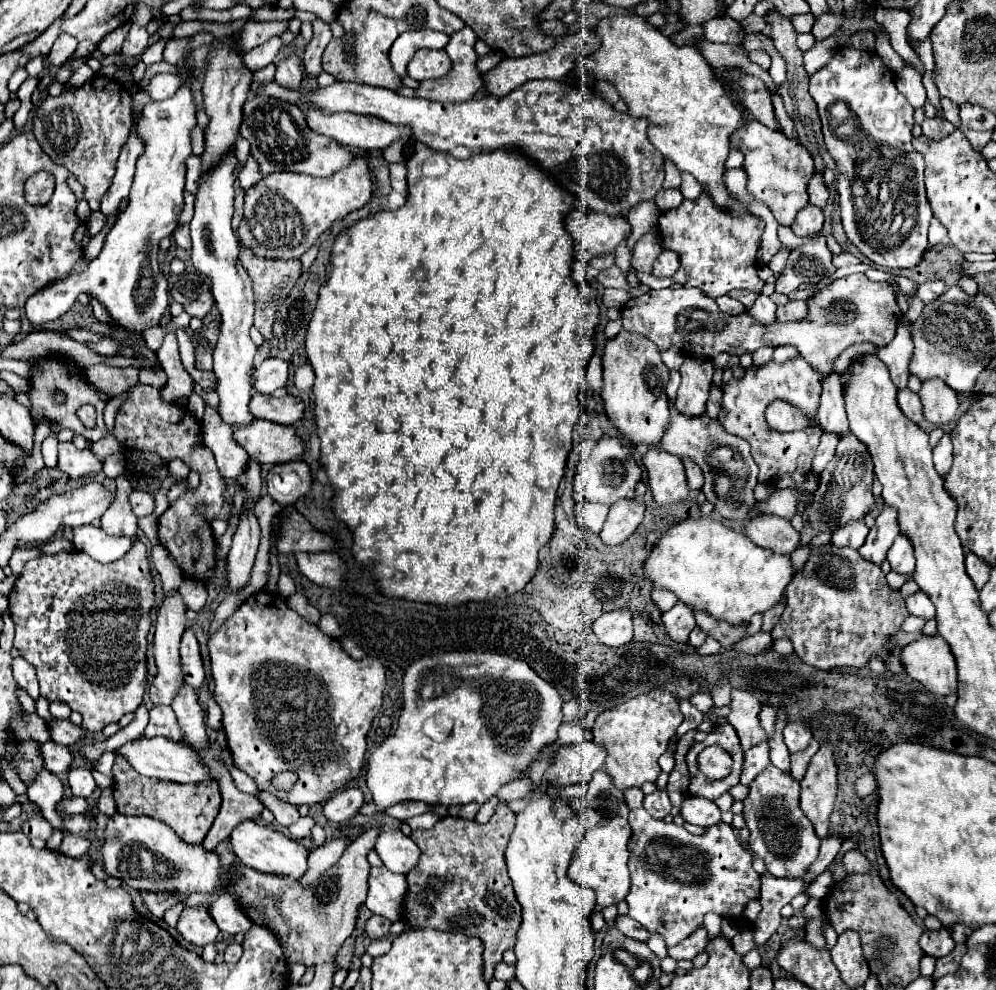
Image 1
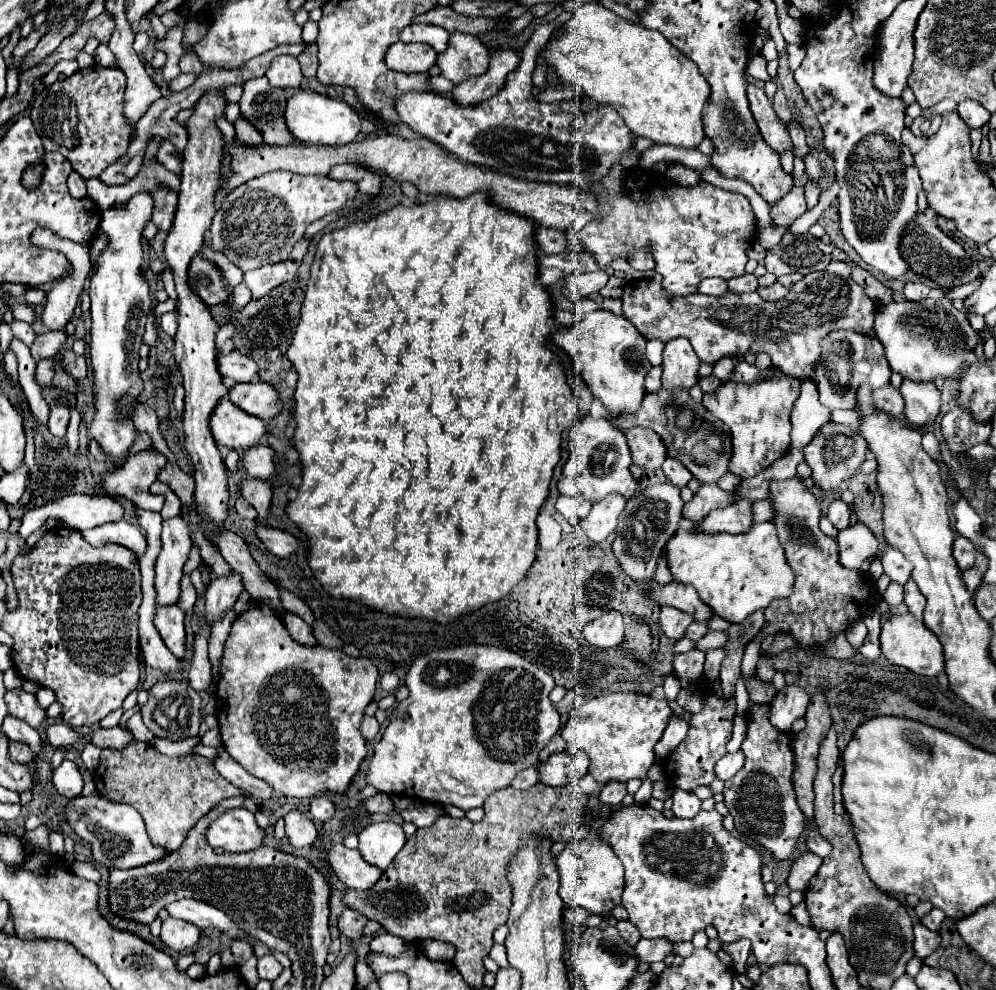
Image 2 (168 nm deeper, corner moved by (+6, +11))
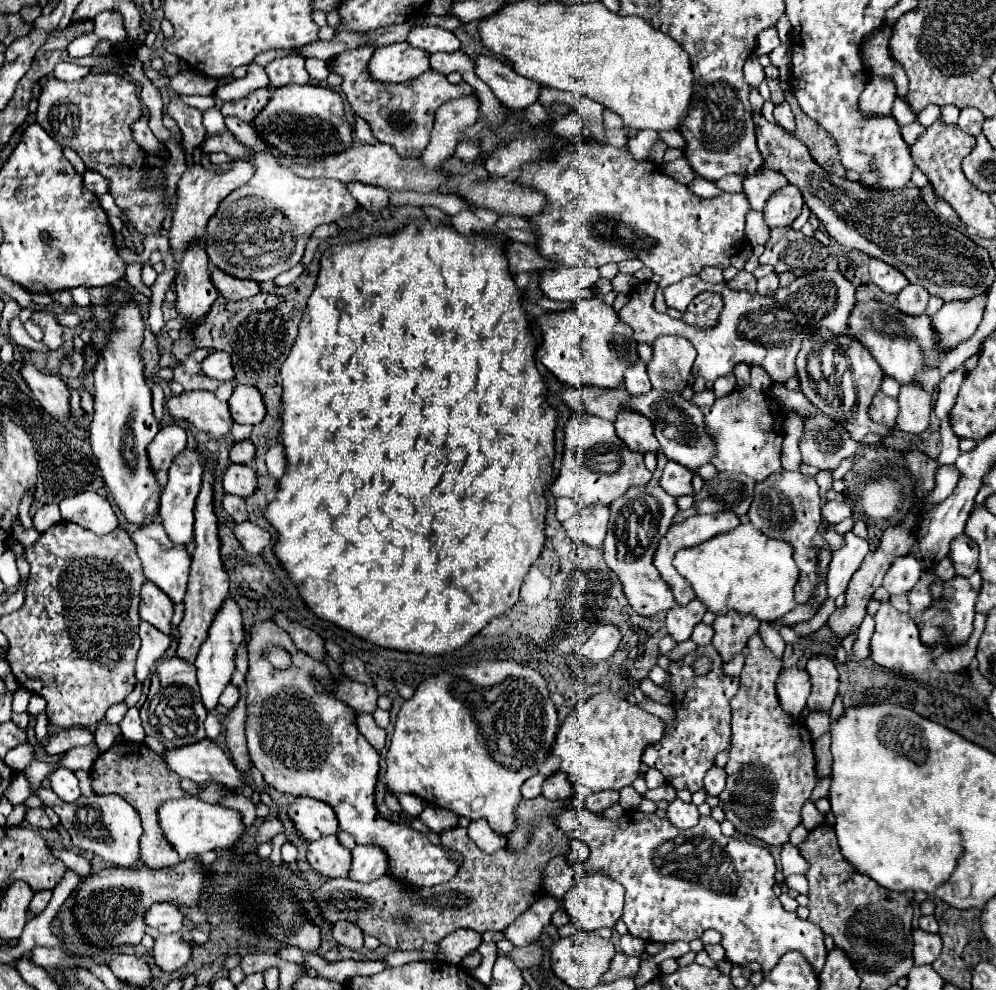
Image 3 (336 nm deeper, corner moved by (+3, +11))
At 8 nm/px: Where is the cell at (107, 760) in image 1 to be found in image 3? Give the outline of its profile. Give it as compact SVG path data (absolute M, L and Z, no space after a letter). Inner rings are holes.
M41 713L40 716L36 716L36 736L40 742L44 742L50 732L48 732L48 718L46 718L46 713Z

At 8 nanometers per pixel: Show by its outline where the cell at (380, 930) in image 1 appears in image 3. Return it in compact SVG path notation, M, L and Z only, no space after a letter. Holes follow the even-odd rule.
M340 920L338 924L332 926L332 936L338 940L340 946L346 946L350 950L360 950L362 948L364 932L356 924Z

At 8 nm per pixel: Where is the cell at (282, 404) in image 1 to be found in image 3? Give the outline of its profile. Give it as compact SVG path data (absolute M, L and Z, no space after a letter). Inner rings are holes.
M236 384L230 400L230 414L234 422L238 424L260 424L266 416L266 404L258 388L246 386L246 384Z

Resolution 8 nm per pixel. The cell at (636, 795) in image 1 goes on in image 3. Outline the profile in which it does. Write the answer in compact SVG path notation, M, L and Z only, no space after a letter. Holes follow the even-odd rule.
M602 790L602 792L594 792L594 794L590 792L590 794L586 794L584 806L586 806L586 810L600 814L600 812L604 812L608 806L616 804L618 798L620 798L618 790Z

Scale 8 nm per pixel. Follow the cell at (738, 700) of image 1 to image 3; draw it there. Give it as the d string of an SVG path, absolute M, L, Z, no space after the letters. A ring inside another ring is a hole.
M728 612L728 614L718 614L712 628L716 632L712 638L712 644L716 646L722 660L730 662L736 654L742 652L750 636L758 632L760 620L750 614Z

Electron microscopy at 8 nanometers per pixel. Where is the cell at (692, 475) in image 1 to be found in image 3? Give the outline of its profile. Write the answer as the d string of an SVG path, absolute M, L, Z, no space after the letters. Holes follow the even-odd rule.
M668 462L664 468L664 474L660 478L660 486L674 498L684 496L684 494L692 494L692 472L688 468L682 468L682 464L678 462Z

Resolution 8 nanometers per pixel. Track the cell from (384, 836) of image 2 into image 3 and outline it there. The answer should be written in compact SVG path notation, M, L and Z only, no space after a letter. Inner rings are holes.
M358 844L352 850L350 878L358 882L372 882L388 872L386 850L376 844Z

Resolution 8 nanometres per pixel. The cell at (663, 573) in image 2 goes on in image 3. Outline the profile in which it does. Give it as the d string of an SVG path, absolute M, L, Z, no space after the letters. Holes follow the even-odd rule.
M716 512L716 514L710 514L710 516L708 516L708 514L696 514L696 516L688 518L688 520L684 520L682 524L672 524L672 526L670 526L670 532L668 532L668 534L660 540L660 544L658 544L658 550L656 550L656 554L654 554L654 566L658 568L662 580L664 580L666 584L670 584L670 588L672 588L672 592L674 592L678 604L684 606L684 604L688 604L690 600L694 600L694 590L690 588L690 584L688 584L682 576L678 576L678 570L676 570L674 564L672 564L674 554L676 554L680 548L698 546L698 544L702 544L702 542L714 538L716 534L730 532L730 530L734 530L738 524L740 524L740 520L738 520L738 516L734 516L734 512Z

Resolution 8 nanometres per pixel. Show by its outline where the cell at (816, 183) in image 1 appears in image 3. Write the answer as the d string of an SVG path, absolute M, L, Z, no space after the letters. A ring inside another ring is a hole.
M788 102L776 104L776 108L774 108L774 118L776 118L778 122L782 122L782 128L784 128L784 130L788 130L790 134L794 134L794 130L796 130L796 120L794 120L794 114L792 114Z

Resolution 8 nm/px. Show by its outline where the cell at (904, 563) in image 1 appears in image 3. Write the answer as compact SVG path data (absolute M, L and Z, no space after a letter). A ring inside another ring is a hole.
M906 554L894 560L894 564L884 576L882 586L890 592L890 596L906 594L920 580L920 574L922 574L920 562L912 554Z

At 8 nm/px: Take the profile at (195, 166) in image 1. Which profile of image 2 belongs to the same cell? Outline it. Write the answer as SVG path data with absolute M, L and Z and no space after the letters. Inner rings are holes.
M161 140L161 146L157 150L157 160L171 172L179 174L181 172L181 158L175 152L175 146L169 140Z

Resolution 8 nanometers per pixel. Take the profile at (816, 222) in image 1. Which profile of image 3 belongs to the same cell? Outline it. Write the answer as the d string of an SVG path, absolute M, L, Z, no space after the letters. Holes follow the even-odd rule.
M788 184L768 198L764 206L764 220L770 228L790 226L800 216L802 206L804 206L804 200L800 190Z

